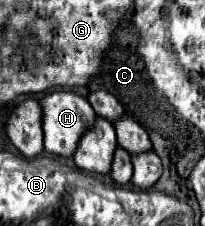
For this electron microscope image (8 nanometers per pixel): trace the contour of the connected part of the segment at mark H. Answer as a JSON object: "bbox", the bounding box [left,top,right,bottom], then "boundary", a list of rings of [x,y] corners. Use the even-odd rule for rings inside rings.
{"bbox":[43,90,97,158],"boundary":[[[57,90],[47,94],[43,100],[43,130],[45,130],[45,150],[49,154],[61,156],[61,158],[71,158],[75,154],[75,148],[81,140],[81,136],[95,124],[97,114],[93,112],[91,104],[81,98],[75,92],[65,92],[65,90]]]}

